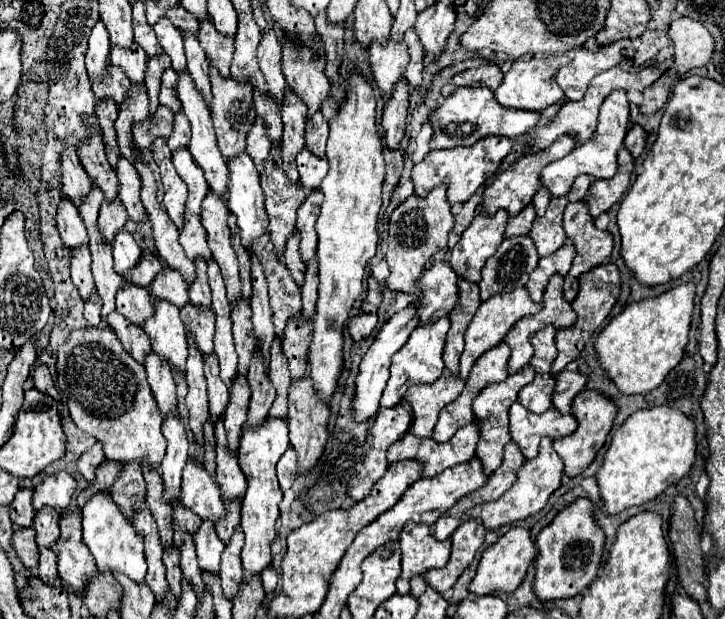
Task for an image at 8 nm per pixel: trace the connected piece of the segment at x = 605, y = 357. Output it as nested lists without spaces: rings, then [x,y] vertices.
[[[689,281],[657,297],[631,303],[599,333],[595,341],[599,363],[623,393],[649,393],[663,383],[663,379],[675,365],[679,365],[689,341],[693,311],[695,283]]]

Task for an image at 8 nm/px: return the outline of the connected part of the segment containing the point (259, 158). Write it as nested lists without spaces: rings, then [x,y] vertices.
[[[257,117],[255,125],[247,133],[247,153],[255,161],[255,167],[257,167],[259,173],[263,173],[263,167],[265,167],[269,151],[271,151],[271,141],[269,141],[269,137],[265,133],[263,119]]]

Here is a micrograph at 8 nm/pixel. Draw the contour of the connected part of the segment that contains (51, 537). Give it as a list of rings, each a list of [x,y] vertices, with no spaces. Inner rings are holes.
[[[43,507],[41,511],[37,511],[33,527],[37,531],[39,547],[55,547],[55,541],[59,539],[59,517],[61,513],[51,507]]]

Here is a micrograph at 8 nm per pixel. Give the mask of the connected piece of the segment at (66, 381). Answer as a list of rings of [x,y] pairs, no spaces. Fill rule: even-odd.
[[[87,327],[69,335],[67,343],[63,343],[57,351],[57,389],[63,399],[67,397],[67,409],[75,425],[85,433],[95,435],[103,443],[107,459],[119,463],[131,463],[133,459],[141,459],[151,467],[161,465],[165,453],[165,437],[161,433],[163,417],[153,399],[145,369],[123,349],[123,345],[119,345],[119,339],[109,327]]]

